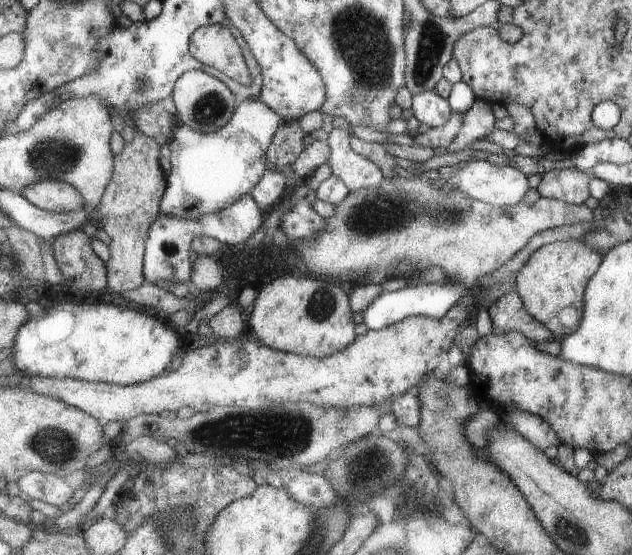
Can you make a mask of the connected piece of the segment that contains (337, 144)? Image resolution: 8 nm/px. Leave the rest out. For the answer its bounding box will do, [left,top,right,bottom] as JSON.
[328,128,385,190]

